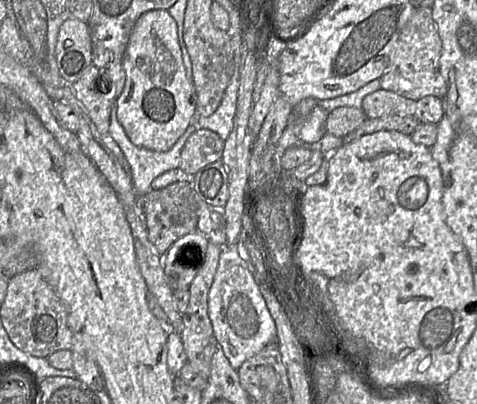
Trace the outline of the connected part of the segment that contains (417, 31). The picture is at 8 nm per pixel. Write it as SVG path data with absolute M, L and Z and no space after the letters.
M420 6L401 31L393 59L384 74L379 78L380 89L399 94L410 100L420 100L426 96L444 98L447 84L439 71L442 42L437 26L428 6Z

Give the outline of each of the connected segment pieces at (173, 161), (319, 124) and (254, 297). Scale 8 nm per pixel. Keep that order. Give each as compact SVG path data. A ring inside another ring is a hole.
M113 103L111 108L109 133L121 149L129 165L132 183L140 196L144 196L152 190L153 180L158 176L169 170L179 168L182 149L195 130L195 125L190 124L169 151L156 152L134 145L117 119L116 104Z
M317 105L307 118L300 118L292 112L286 127L291 128L299 145L310 147L326 134L325 123L329 112Z
M238 244L222 248L208 294L208 316L218 345L235 370L276 339L275 322L246 261L239 255Z

